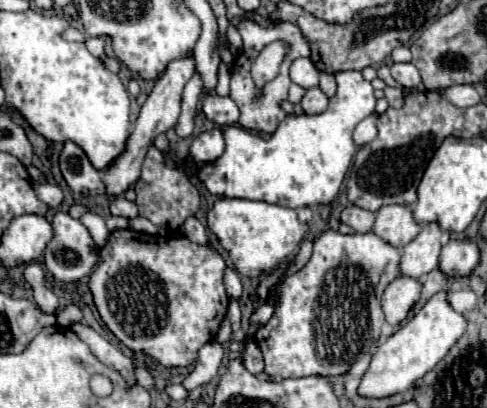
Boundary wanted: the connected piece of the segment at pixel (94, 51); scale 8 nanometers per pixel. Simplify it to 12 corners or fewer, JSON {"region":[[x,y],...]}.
{"region":[[102,37],[86,40],[91,54],[102,62],[106,59]]}

